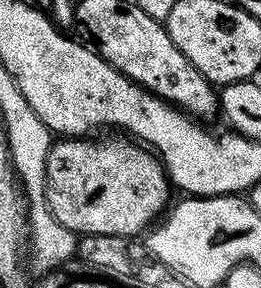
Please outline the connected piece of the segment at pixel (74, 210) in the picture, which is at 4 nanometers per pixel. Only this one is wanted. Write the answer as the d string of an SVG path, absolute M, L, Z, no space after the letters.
M64 138L53 141L46 160L46 200L50 212L58 224L70 228L78 236L143 235L169 205L170 183L163 162L151 149L132 140L88 141L92 140Z

